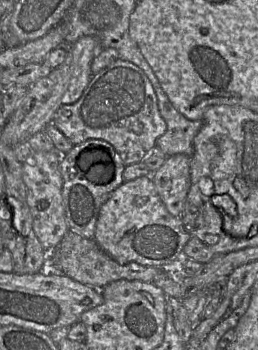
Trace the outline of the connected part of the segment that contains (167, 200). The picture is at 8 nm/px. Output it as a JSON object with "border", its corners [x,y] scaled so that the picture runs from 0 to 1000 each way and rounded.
{"border":[[[717,440],[651,446],[585,503],[647,603],[678,620],[702,620],[736,537],[736,466]]]}

